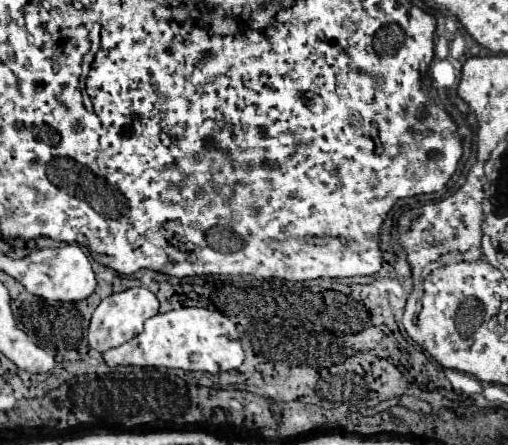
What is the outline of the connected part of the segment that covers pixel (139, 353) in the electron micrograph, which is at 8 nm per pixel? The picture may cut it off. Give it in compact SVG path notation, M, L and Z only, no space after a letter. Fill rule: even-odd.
M182 307L168 313L158 313L144 323L144 331L134 339L102 353L106 365L132 365L132 367L170 367L184 371L206 371L224 373L238 369L244 361L238 331L234 323L210 309Z

